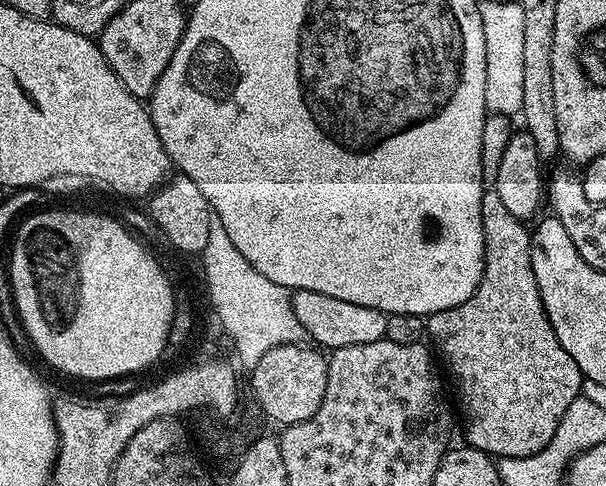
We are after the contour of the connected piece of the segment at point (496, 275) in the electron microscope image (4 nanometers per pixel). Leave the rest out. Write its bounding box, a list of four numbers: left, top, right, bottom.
[426,190,585,458]

